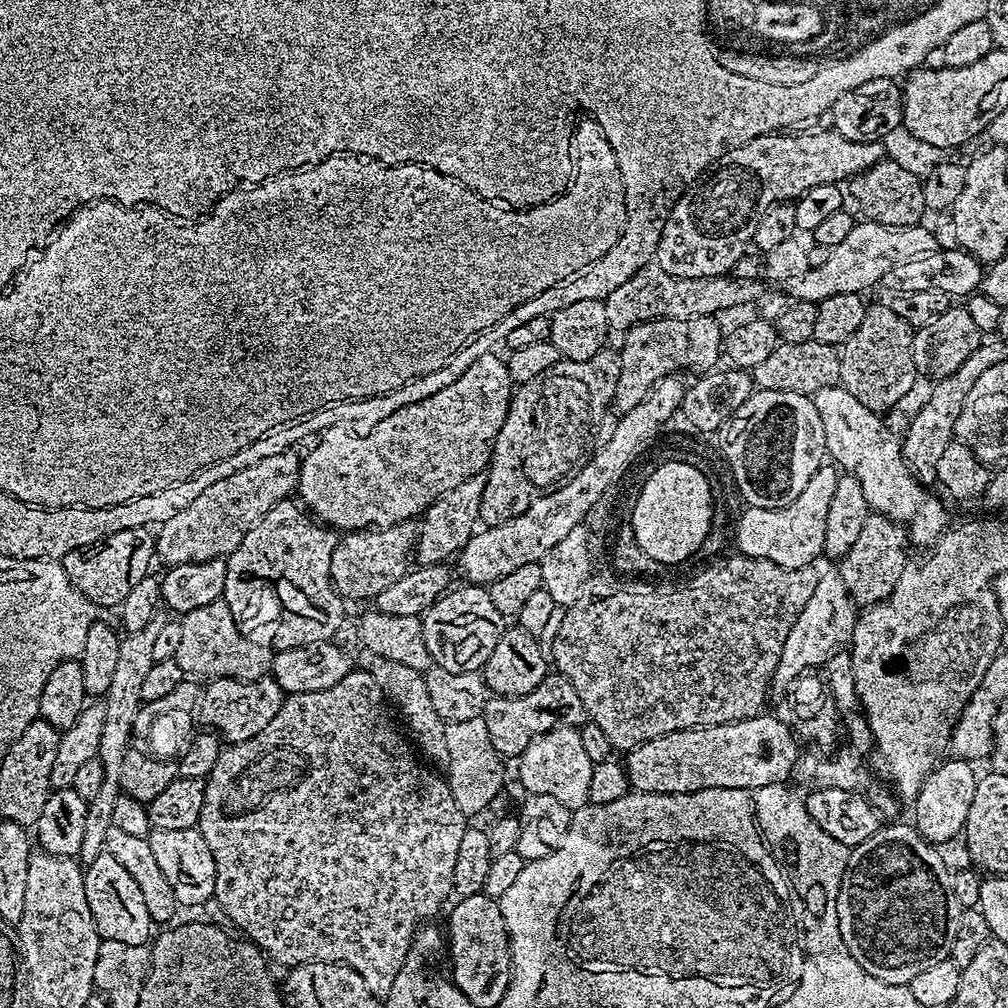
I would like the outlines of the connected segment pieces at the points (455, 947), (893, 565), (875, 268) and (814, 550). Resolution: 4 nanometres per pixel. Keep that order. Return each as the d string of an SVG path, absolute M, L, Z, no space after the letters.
M483 890L456 892L444 905L437 924L440 928L438 972L443 983L469 1005L491 1005L503 989L506 971L506 937L502 931L500 900Z
M868 514L863 535L855 543L854 548L838 569L838 575L844 580L847 588L856 594L862 606L871 606L887 601L908 561L904 550L908 546L907 529L894 522L890 522L884 515Z
M857 221L842 242L832 246L827 263L822 267L811 268L800 282L793 285L799 301L820 303L829 295L838 293L863 293L864 288L875 287L879 275L883 275L885 263L901 261L902 258L916 257L935 252L940 244L929 225L898 227L887 222Z
M817 467L810 482L806 482L790 502L748 506L752 508L741 514L740 525L736 528L736 544L740 547L741 557L790 570L810 568L819 561L826 514L830 514L830 502L834 502L838 483L837 473L831 467L824 467Z

